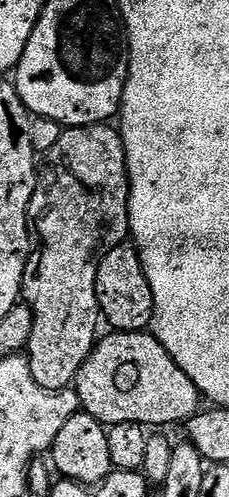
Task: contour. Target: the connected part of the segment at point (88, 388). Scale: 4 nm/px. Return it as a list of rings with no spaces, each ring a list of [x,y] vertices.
[[[113,330],[108,334],[98,339],[75,381],[84,412],[106,426],[119,422],[180,425],[197,415],[203,404],[201,391],[179,370],[175,358],[163,350],[156,336],[148,331]]]

